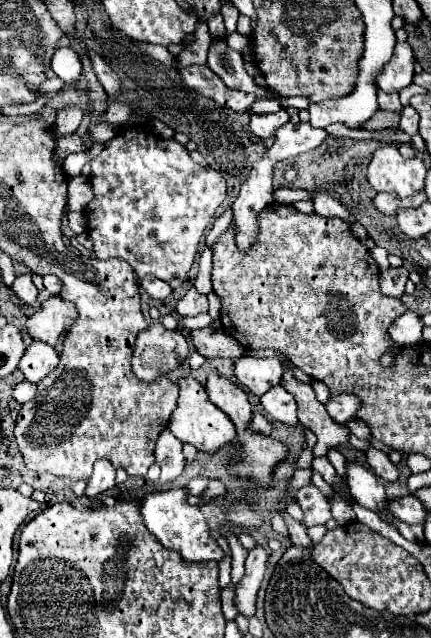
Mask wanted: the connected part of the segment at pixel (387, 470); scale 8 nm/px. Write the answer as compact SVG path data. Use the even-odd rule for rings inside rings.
M368 447L364 451L364 457L366 457L366 463L372 463L372 471L378 473L382 479L386 481L396 481L398 479L398 469L396 465L388 459L388 455L376 447Z

